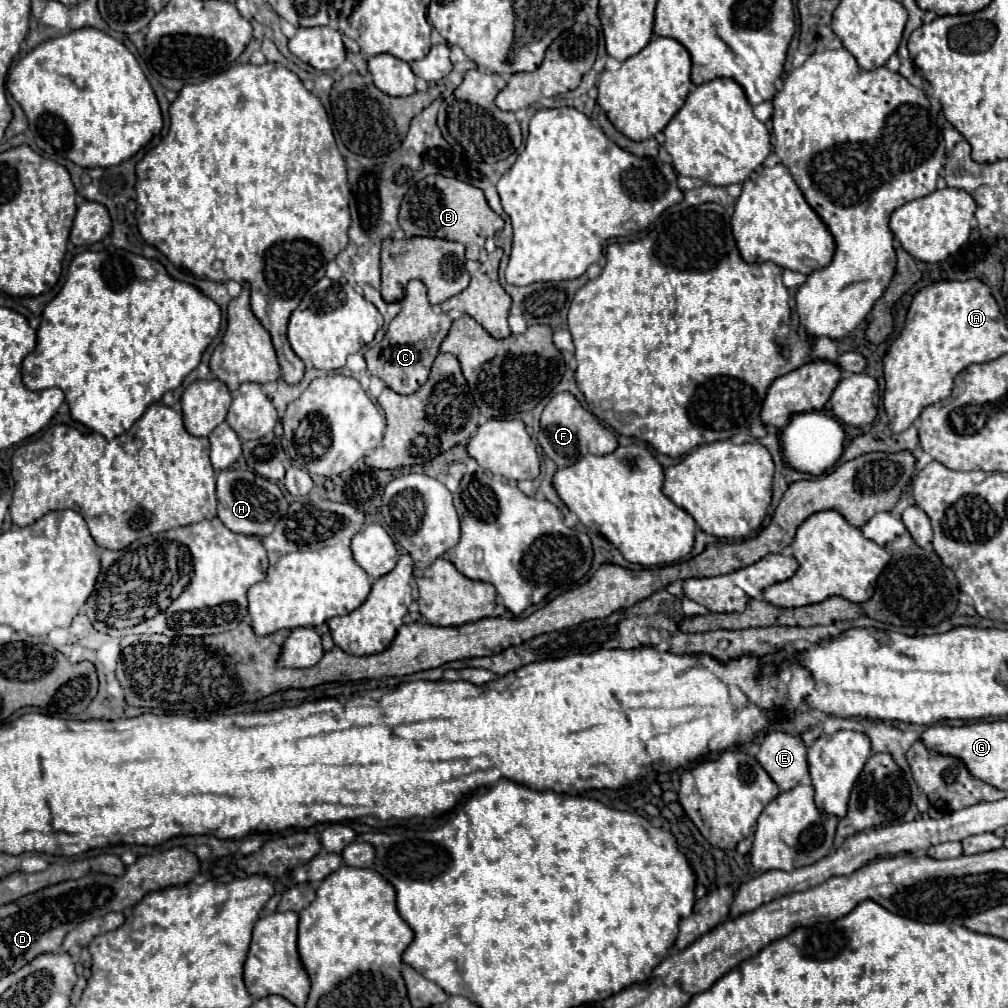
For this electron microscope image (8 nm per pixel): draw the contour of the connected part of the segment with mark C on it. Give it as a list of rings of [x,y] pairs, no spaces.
[[[420,280],[408,282],[406,296],[400,304],[402,304],[400,314],[390,322],[384,334],[380,356],[366,358],[366,364],[370,374],[378,376],[390,390],[398,394],[414,394],[428,380],[432,362],[440,350],[442,340],[450,330],[452,320],[446,314],[434,314],[426,296],[426,286]]]

